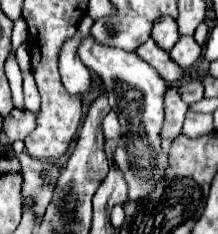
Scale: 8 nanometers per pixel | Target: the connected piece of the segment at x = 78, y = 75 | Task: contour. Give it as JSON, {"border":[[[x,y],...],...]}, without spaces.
{"border":[[[75,34],[75,38],[71,38],[59,56],[59,72],[63,78],[63,86],[71,96],[79,96],[81,100],[85,100],[85,96],[91,92],[93,88],[93,76],[91,70],[87,66],[81,64],[79,56],[77,56],[77,46],[81,42],[81,36]]]}

